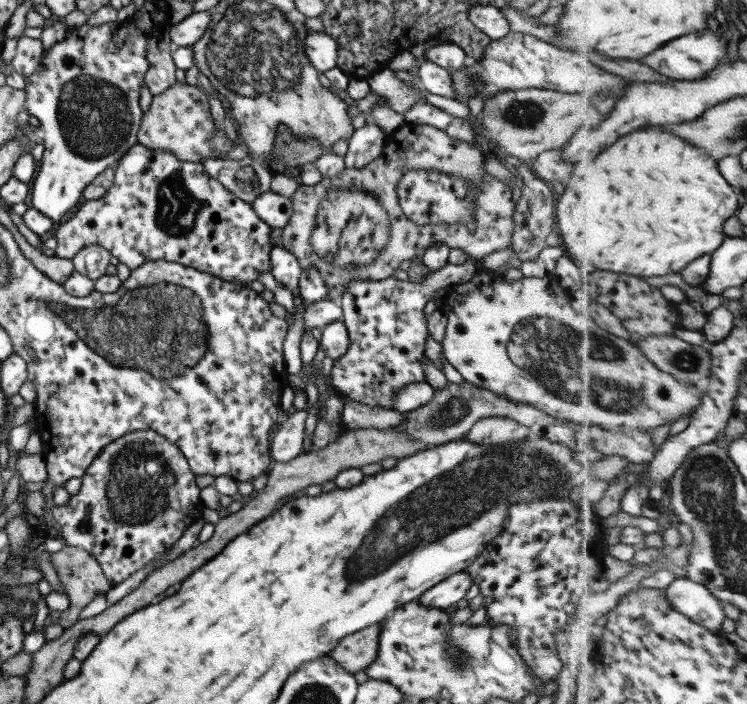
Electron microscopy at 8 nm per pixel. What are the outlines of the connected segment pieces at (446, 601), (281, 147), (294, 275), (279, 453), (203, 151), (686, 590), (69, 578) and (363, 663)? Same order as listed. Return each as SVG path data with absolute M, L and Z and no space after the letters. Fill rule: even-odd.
M461 571L445 577L441 582L421 593L414 601L427 608L452 610L462 604L463 596L472 583L469 574Z
M277 124L277 134L273 142L273 158L267 164L273 172L281 173L283 170L295 168L300 171L301 166L307 162L313 162L324 149L321 144L313 138L303 138L293 136L283 124Z
M274 246L269 252L269 273L273 275L273 279L291 291L298 288L299 274L301 267L297 259L289 252L289 250Z
M307 407L296 411L285 422L281 422L269 446L272 462L284 463L303 454L303 438L305 438L303 430L306 418Z
M176 81L163 92L151 97L151 103L142 114L136 139L149 150L170 152L183 162L201 163L205 158L217 159L217 151L211 149L213 123L209 104L203 90Z
M685 576L671 582L665 591L669 603L677 611L705 625L711 632L718 634L722 631L723 622L727 618L723 612L723 602L707 588L707 585L696 583Z
M63 544L59 551L49 555L49 562L53 565L60 585L69 600L69 606L60 612L57 620L57 623L66 629L79 619L79 612L93 600L94 596L101 596L109 591L111 583L103 576L99 564L90 556L89 552L85 552L79 546Z
M381 621L340 638L328 653L329 657L349 673L365 670L375 660L379 630Z

